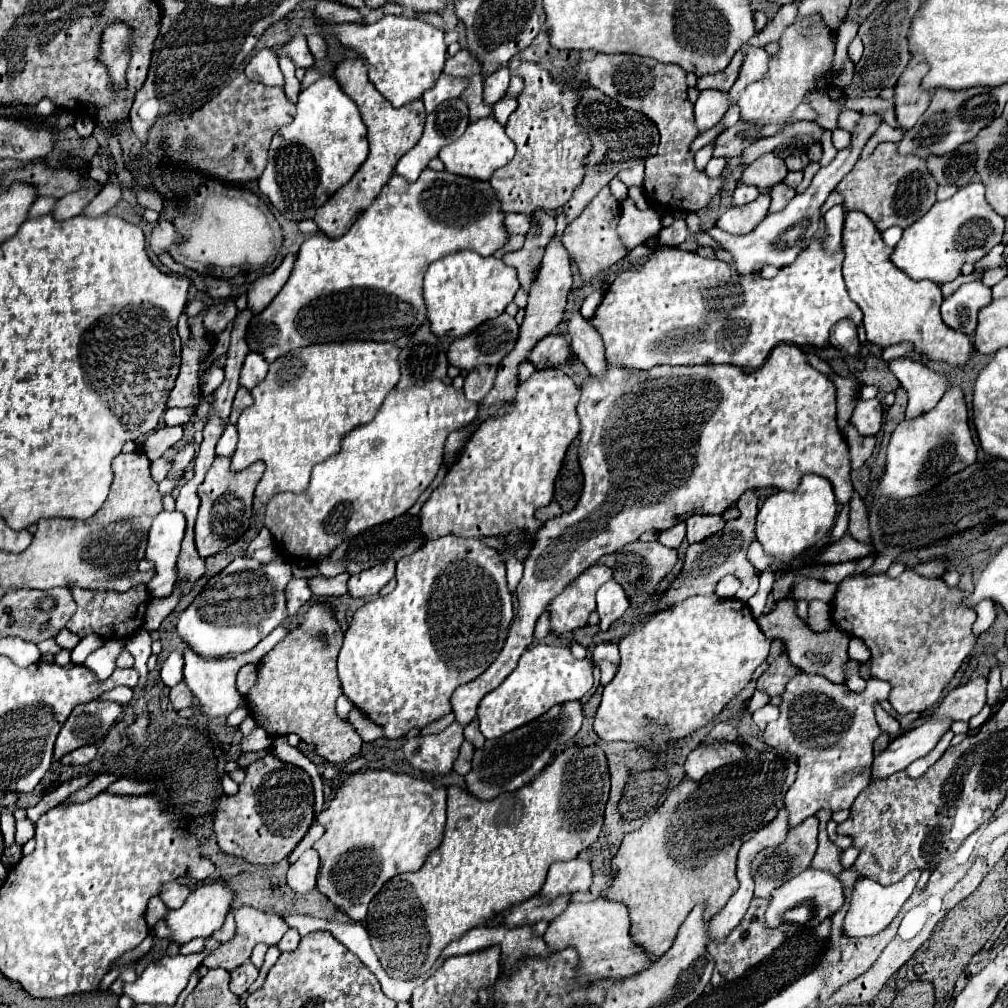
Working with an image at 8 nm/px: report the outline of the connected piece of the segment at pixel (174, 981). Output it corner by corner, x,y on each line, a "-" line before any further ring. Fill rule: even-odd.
208,951
202,953
194,953
194,955
174,955
174,957
162,957
158,961
152,961
146,965
146,969
142,971
142,975
136,977
134,983
124,983
122,987
122,995
128,995
134,1003
146,1003
146,1005
174,1005
180,991
186,987
188,977
194,969
200,967
204,955
208,955

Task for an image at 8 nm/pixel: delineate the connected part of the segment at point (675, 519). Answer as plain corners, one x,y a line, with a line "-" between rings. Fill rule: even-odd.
782,343
774,347
772,355
758,369
734,365
656,365
640,371
608,363
606,373
600,377
590,375
580,391
582,397
576,409
580,417
578,463
584,475
582,495
570,513
546,521
536,533
536,547
532,547
532,555
524,563
524,577
516,589
518,613
502,651
480,677
452,693
452,713
460,725
468,725
476,717
480,699
516,669
520,655
534,641
532,631
540,611
546,611
550,601
602,555
638,541
644,531
666,531
690,515
720,515
746,491
794,491
804,473
826,477
840,503
848,503
852,497
850,455
836,427
836,387
806,361
796,345

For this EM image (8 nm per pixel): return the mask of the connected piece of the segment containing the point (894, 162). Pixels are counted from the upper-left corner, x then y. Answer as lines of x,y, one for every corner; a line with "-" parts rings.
876,147
874,155
858,161
834,191
844,197
846,211
866,213
878,231
886,231
892,225
906,229
918,221
936,203
936,187
924,159
898,155
896,147

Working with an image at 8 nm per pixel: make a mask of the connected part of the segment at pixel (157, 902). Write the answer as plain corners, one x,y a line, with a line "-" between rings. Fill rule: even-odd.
158,896
152,897
149,900
146,910
147,924
153,928
159,920
165,920
167,912
168,908
164,905
162,900

